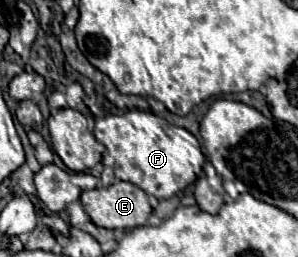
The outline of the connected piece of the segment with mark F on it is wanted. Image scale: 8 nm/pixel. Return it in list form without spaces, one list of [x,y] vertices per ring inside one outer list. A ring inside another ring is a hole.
[[[126,110],[121,115],[105,115],[95,119],[93,135],[107,147],[115,159],[115,175],[121,181],[135,183],[147,195],[169,199],[195,181],[203,169],[203,153],[195,135],[187,129],[167,123],[151,111]]]

